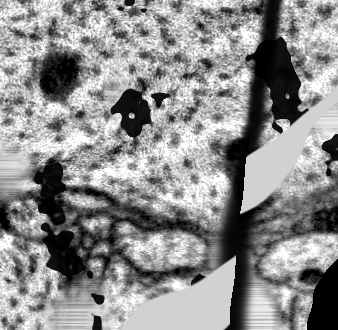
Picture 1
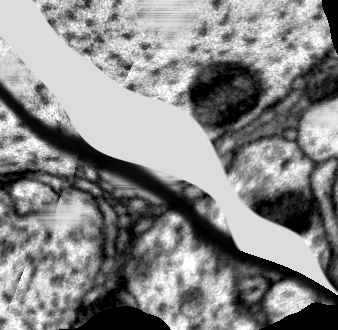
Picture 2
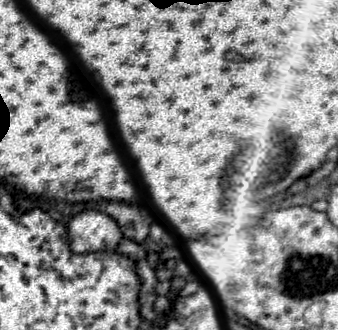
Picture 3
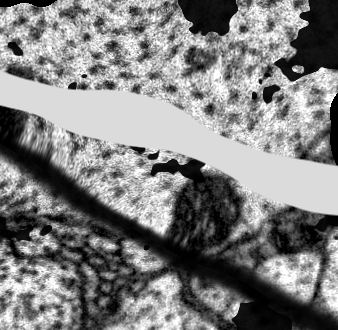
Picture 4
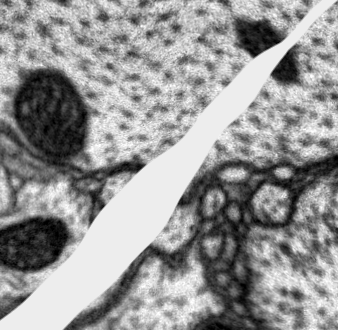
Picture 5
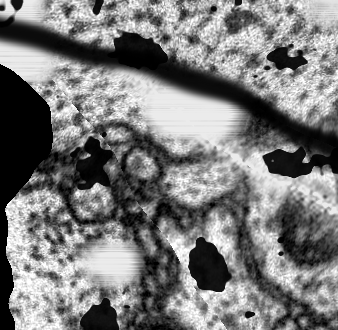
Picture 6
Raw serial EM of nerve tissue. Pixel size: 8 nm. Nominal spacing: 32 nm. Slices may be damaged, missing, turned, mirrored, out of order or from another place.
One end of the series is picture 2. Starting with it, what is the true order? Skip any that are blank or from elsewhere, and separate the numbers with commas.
2, 3, 4, 6, 5, 1

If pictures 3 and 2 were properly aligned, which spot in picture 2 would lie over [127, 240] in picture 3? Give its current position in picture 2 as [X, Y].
[79, 179]

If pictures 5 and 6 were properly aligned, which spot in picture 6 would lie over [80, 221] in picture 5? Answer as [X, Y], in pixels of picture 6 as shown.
[260, 201]

